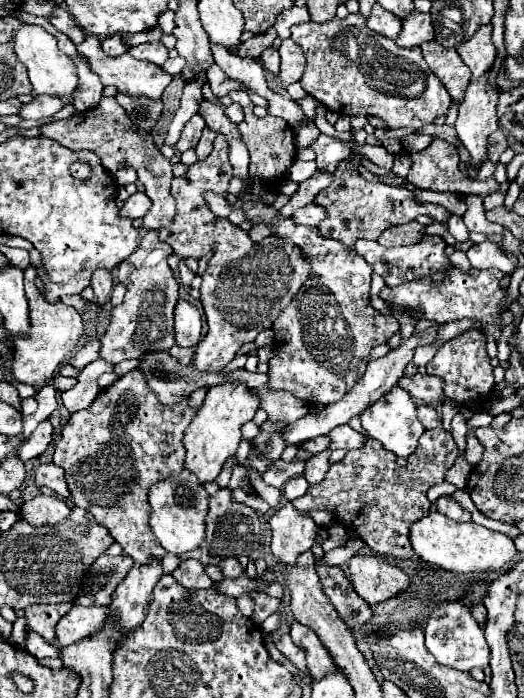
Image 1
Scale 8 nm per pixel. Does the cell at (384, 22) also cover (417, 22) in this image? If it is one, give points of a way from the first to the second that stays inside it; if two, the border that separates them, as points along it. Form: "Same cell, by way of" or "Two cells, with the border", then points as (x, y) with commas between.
Two cells, with the border (395, 40), (398, 38), (400, 31), (402, 31), (402, 20)

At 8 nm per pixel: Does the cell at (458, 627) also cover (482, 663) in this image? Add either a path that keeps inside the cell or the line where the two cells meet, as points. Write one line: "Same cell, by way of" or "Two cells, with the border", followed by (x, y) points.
Same cell, by way of (477, 639)

